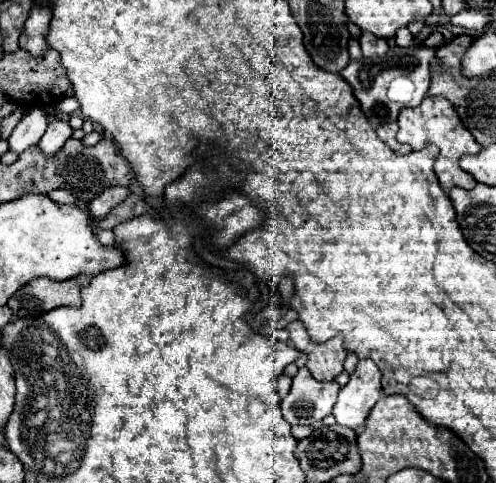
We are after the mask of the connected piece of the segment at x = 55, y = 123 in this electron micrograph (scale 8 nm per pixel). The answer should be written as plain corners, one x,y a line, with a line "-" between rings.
54,117
54,119
50,119
48,129
46,129
46,133
42,135
38,147
42,149
42,153
54,155
54,153
60,151
60,149
64,147
64,143
72,137
72,131
74,131
74,129
70,127
70,123
68,123
66,119

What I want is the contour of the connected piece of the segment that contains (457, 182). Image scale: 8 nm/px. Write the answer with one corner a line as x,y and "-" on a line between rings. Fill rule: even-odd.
440,95
426,97
422,101
422,105
414,107
414,109
402,109
402,113
398,115
398,125
400,125
400,131
398,131
400,143
408,143
410,147
424,147
426,143
434,143
440,149
440,155
436,159
436,177
444,191
450,191
452,187
472,189
476,185
476,181
472,181
472,177
468,177
468,173
460,169
458,159
466,153
478,153
480,145
474,141
470,131
462,125
458,113
450,105
450,101
446,101

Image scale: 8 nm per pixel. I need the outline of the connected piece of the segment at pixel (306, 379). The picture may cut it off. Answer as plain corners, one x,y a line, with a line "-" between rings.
300,367
292,379
292,389
282,399
282,415
290,425
314,425
332,413
340,385
336,381
320,383
306,367

